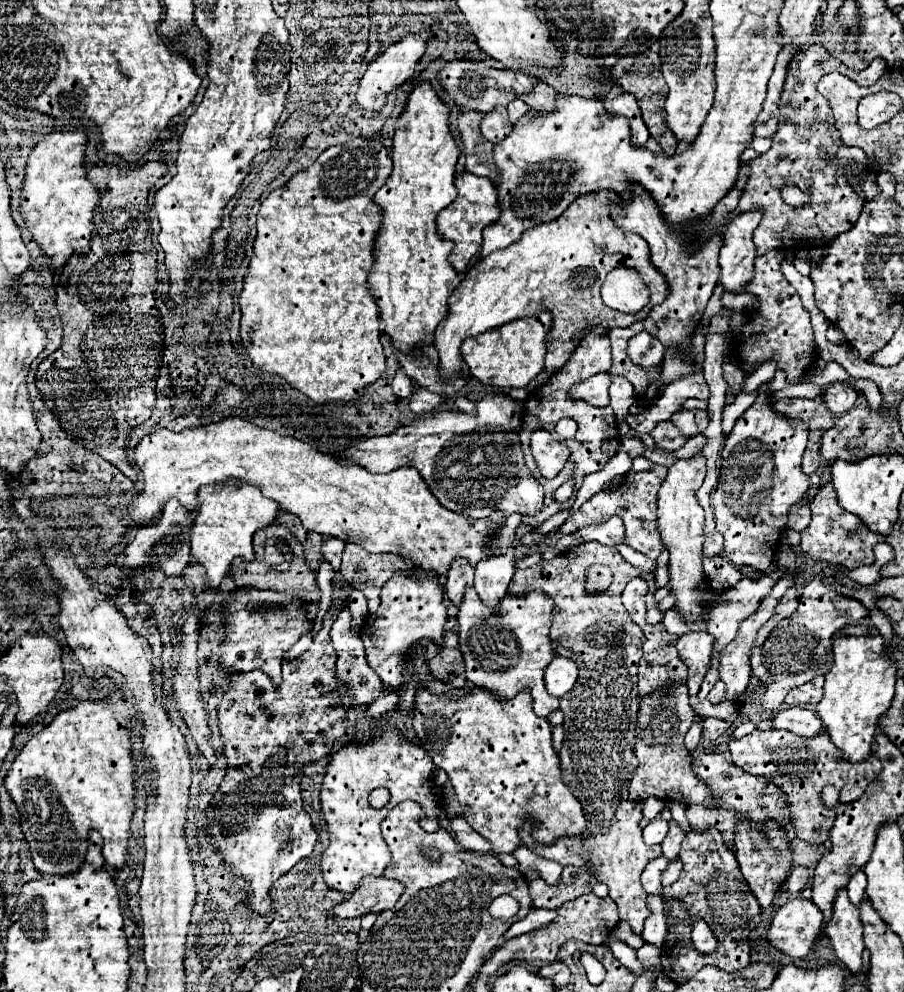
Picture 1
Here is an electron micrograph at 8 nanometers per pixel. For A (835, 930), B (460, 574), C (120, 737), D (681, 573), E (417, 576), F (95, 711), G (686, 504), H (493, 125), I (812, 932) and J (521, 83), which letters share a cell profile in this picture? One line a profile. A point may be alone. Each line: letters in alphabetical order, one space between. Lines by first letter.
A
B
C F
D G
E
H
I
J

